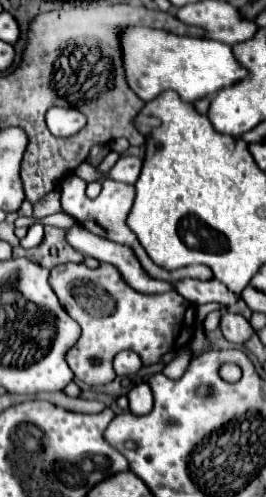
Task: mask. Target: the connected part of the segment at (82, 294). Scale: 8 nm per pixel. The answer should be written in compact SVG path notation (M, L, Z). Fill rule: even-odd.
M61 264L51 270L49 284L65 312L81 326L81 336L65 358L75 378L89 386L107 384L115 378L111 360L121 350L133 350L141 356L143 364L155 364L163 354L187 346L193 338L195 304L177 292L139 294L123 282L111 264L101 264L97 270L85 264ZM109 300L115 306L111 304L109 308Z

